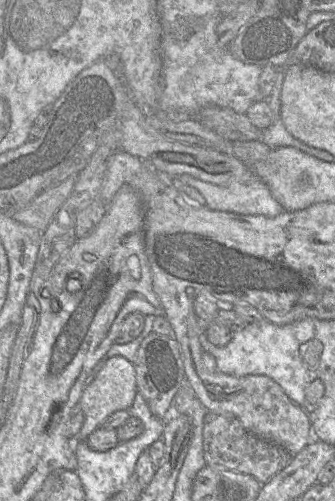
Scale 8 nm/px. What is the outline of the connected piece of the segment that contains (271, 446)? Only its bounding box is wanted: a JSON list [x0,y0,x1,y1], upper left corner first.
[203,413,293,484]

